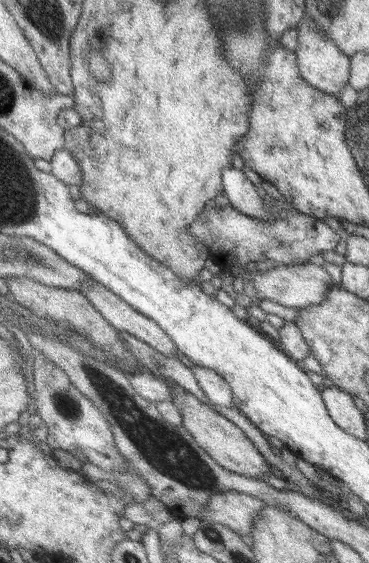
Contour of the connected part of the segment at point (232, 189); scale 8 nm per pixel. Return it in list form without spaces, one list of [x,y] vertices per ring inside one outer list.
[[[228,167],[221,171],[222,194],[226,195],[228,205],[242,215],[263,219],[264,222],[272,222],[268,218],[268,212],[262,206],[262,200],[256,193],[256,187],[244,176],[242,170]]]

